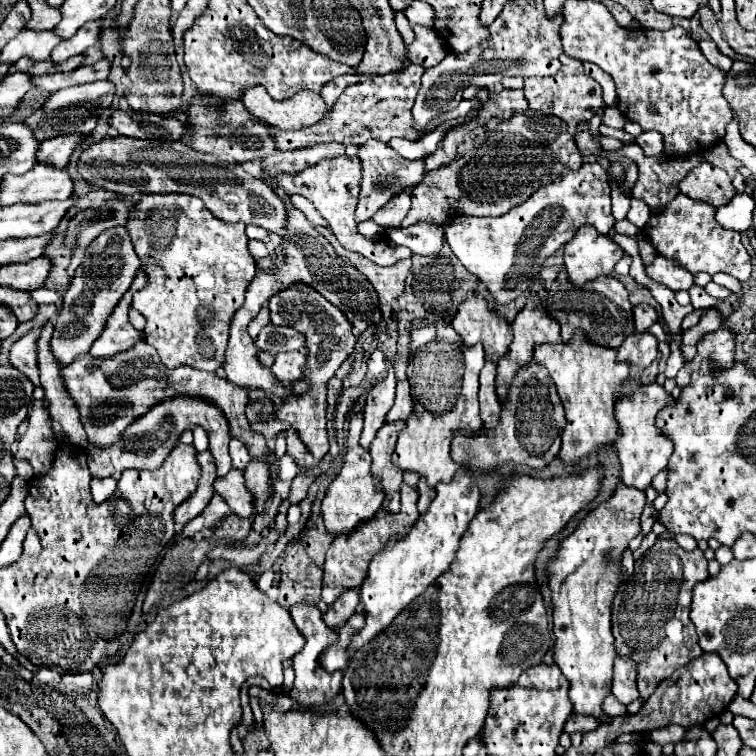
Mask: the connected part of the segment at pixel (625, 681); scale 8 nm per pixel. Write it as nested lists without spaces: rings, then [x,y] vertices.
[[[620,655],[616,657],[614,679],[612,679],[612,693],[624,705],[628,705],[634,699],[638,699],[636,663],[632,663],[632,659],[620,659]]]

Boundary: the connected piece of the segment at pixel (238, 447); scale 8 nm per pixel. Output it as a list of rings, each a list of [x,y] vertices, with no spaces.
[[[232,439],[232,441],[230,441],[229,455],[233,467],[239,470],[245,470],[251,462],[247,448],[243,445],[242,441],[238,441],[238,439]]]

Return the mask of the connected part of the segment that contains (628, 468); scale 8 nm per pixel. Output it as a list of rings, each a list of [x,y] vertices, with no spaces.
[[[656,381],[648,385],[640,385],[640,389],[636,389],[634,393],[622,393],[618,397],[616,421],[618,421],[620,435],[616,441],[616,449],[620,457],[621,480],[626,486],[644,489],[652,483],[656,473],[668,465],[668,459],[674,447],[672,447],[672,441],[660,433],[654,419],[656,419],[656,413],[670,403],[672,403],[670,393],[666,393],[664,387],[658,385]]]

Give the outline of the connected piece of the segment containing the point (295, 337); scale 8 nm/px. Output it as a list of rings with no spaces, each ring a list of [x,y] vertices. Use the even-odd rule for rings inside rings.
[[[266,325],[254,343],[260,351],[270,351],[272,355],[276,355],[280,351],[300,351],[300,349],[302,349],[302,353],[306,353],[304,337],[298,331],[294,331],[292,327]]]

